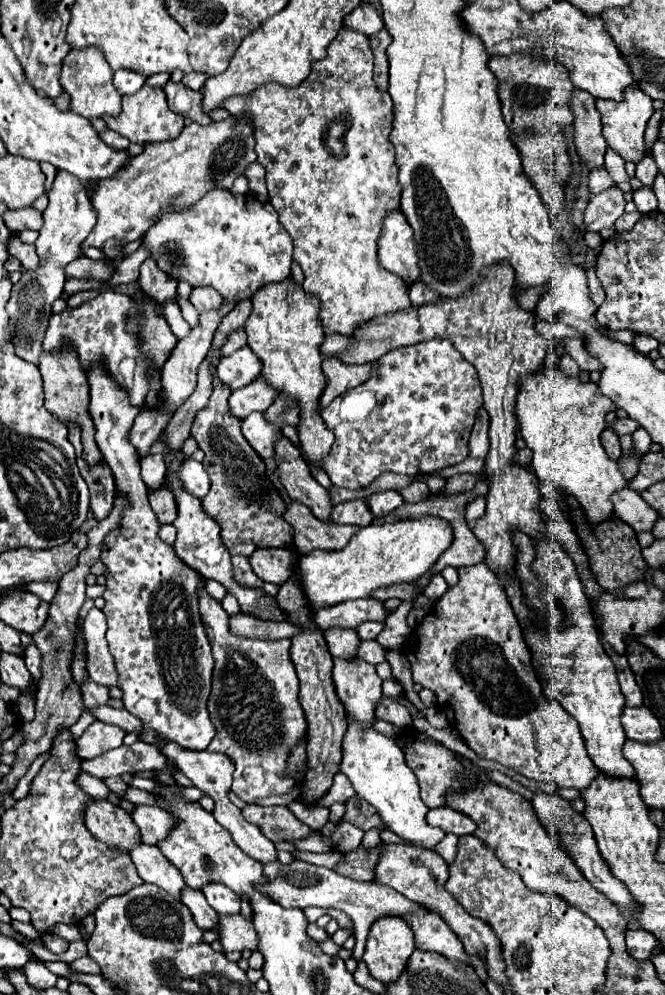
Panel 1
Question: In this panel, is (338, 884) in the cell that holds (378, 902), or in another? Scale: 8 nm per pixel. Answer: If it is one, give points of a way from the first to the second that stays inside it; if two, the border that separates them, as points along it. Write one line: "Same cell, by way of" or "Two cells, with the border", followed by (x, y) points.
Same cell, by way of (359, 892)

